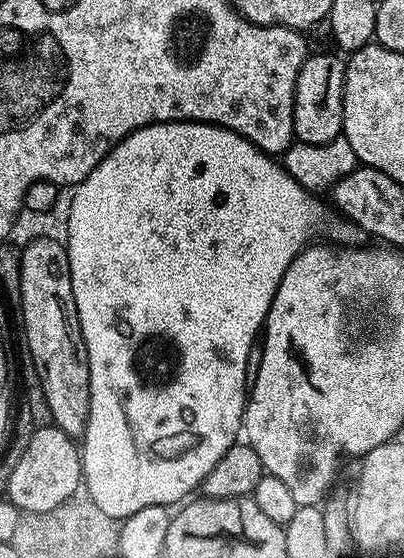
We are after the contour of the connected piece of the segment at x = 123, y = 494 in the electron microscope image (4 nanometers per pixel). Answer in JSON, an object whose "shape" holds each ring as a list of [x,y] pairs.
{"shape":[[[173,120],[173,121],[172,121],[172,123],[171,123],[171,124],[149,124],[149,125],[148,125],[148,126],[144,126],[144,127],[143,127],[143,128],[137,128],[137,129],[136,129],[136,130],[135,130],[135,131],[134,131],[134,132],[133,132],[133,133],[132,133],[132,134],[128,134],[128,135],[127,135],[127,136],[125,136],[125,138],[124,138],[124,139],[122,139],[122,141],[120,141],[120,142],[119,142],[119,143],[118,143],[118,145],[116,145],[116,147],[114,147],[114,148],[113,148],[113,150],[111,150],[111,151],[110,151],[110,153],[109,153],[109,154],[108,154],[108,155],[106,155],[106,156],[105,156],[105,158],[103,158],[103,159],[102,159],[102,160],[101,160],[101,161],[100,161],[100,163],[99,163],[99,164],[97,164],[97,165],[96,165],[96,166],[95,166],[95,167],[94,167],[94,169],[93,169],[93,170],[92,170],[92,174],[88,174],[88,178],[84,178],[84,179],[83,179],[83,180],[82,180],[82,183],[81,183],[81,184],[79,184],[79,185],[77,185],[77,187],[75,187],[75,188],[74,188],[74,189],[73,189],[73,192],[74,192],[74,197],[72,197],[72,198],[71,198],[71,200],[70,200],[70,217],[68,217],[68,218],[67,218],[67,220],[66,220],[66,236],[65,236],[65,235],[64,235],[64,243],[65,243],[65,245],[66,245],[66,253],[67,253],[67,254],[68,254],[68,258],[69,258],[69,259],[70,259],[70,277],[71,277],[71,278],[72,278],[72,294],[73,294],[73,295],[74,295],[74,297],[75,297],[75,298],[76,298],[76,310],[77,310],[77,311],[78,311],[78,317],[79,317],[79,318],[80,318],[80,326],[81,326],[81,327],[82,327],[82,333],[83,333],[83,334],[84,334],[84,342],[85,342],[85,343],[86,343],[86,349],[87,349],[87,350],[88,350],[88,358],[89,358],[89,359],[90,359],[90,421],[88,421],[88,422],[87,422],[87,424],[86,424],[86,434],[85,434],[85,437],[84,437],[84,439],[83,439],[83,440],[82,440],[82,441],[81,441],[81,444],[80,444],[80,455],[81,455],[81,457],[82,457],[82,479],[83,479],[83,481],[85,481],[85,482],[86,482],[86,484],[87,484],[87,486],[88,486],[88,492],[90,492],[90,494],[93,494],[93,495],[94,495],[94,497],[95,497],[95,498],[97,498],[97,499],[98,499],[98,503],[99,503],[99,504],[102,504],[102,505],[103,505],[103,506],[105,506],[105,507],[106,507],[106,510],[107,510],[107,511],[108,511],[108,512],[113,512],[113,511],[115,511],[115,512],[117,512],[117,513],[119,513],[119,512],[121,512],[121,511],[133,511],[133,510],[142,510],[142,509],[143,509],[143,508],[145,508],[145,507],[148,507],[148,506],[156,506],[156,505],[157,505],[157,504],[161,504],[161,505],[165,505],[165,506],[174,506],[174,505],[177,505],[177,504],[178,504],[178,503],[179,503],[179,502],[182,502],[182,501],[185,501],[185,500],[186,500],[186,499],[187,499],[187,497],[189,497],[189,496],[190,496],[190,495],[191,495],[191,493],[190,493],[190,494],[189,494],[189,492],[190,492],[190,491],[192,491],[192,490],[193,490],[193,488],[195,488],[195,489],[197,489],[197,488],[198,488],[198,487],[199,487],[199,485],[201,485],[201,483],[202,483],[202,479],[204,479],[204,477],[206,477],[206,475],[207,475],[207,474],[209,474],[209,472],[210,472],[210,471],[211,471],[211,470],[212,470],[212,466],[216,466],[216,462],[220,462],[220,458],[221,458],[221,457],[222,457],[222,455],[223,455],[223,454],[225,454],[225,453],[226,453],[226,452],[227,452],[227,451],[228,451],[228,449],[230,449],[230,447],[232,447],[232,446],[233,446],[233,444],[234,444],[234,443],[236,443],[236,441],[237,441],[237,440],[238,440],[238,439],[239,439],[239,436],[240,436],[240,429],[241,429],[241,428],[242,428],[242,427],[243,427],[243,424],[244,424],[244,413],[245,413],[245,410],[246,410],[246,401],[247,401],[247,399],[248,399],[248,389],[247,389],[247,388],[246,388],[246,386],[245,386],[245,367],[246,367],[246,365],[247,365],[247,357],[248,357],[248,352],[249,352],[249,350],[250,350],[250,349],[252,349],[252,346],[253,346],[253,345],[254,345],[254,343],[255,343],[255,342],[256,342],[256,341],[257,341],[257,340],[258,340],[258,339],[259,339],[259,336],[260,336],[260,333],[261,333],[261,332],[262,332],[262,331],[263,331],[263,328],[264,328],[264,325],[265,325],[265,323],[266,323],[266,315],[267,315],[267,314],[268,314],[268,310],[269,310],[269,309],[270,309],[270,307],[271,307],[271,306],[272,306],[272,298],[273,298],[273,297],[274,297],[274,295],[275,295],[275,294],[276,294],[276,290],[277,290],[277,289],[278,289],[278,287],[279,287],[279,286],[280,286],[280,278],[284,278],[284,270],[288,270],[288,266],[289,266],[289,265],[290,265],[290,264],[291,264],[291,263],[292,263],[292,261],[294,261],[294,260],[295,260],[295,259],[296,259],[296,257],[297,257],[297,256],[298,256],[298,253],[299,253],[299,252],[301,252],[301,251],[302,251],[302,249],[303,249],[303,248],[305,248],[305,247],[307,247],[307,244],[308,244],[308,241],[309,241],[309,240],[306,240],[306,239],[308,239],[308,238],[309,238],[309,236],[310,236],[310,231],[312,231],[312,230],[313,230],[313,228],[314,228],[314,219],[316,219],[316,218],[317,218],[317,216],[318,216],[318,206],[317,206],[317,204],[316,204],[316,203],[315,203],[315,202],[314,202],[314,200],[313,200],[313,198],[315,198],[315,197],[314,197],[314,196],[313,196],[313,195],[311,195],[311,193],[310,193],[310,192],[309,192],[309,191],[306,191],[306,189],[305,189],[305,188],[302,188],[302,187],[301,187],[301,185],[299,185],[299,184],[298,184],[298,183],[296,183],[296,182],[295,182],[295,181],[294,181],[294,180],[293,180],[293,179],[292,179],[292,178],[291,178],[291,177],[290,177],[290,176],[289,176],[289,175],[288,175],[288,173],[287,173],[287,172],[286,172],[286,171],[285,171],[285,169],[284,169],[284,168],[283,168],[283,165],[282,165],[282,164],[281,164],[281,163],[279,163],[279,161],[278,161],[278,160],[277,160],[277,159],[274,159],[274,158],[271,158],[271,157],[269,157],[269,156],[267,156],[267,155],[266,155],[266,153],[264,153],[264,152],[262,152],[262,151],[260,151],[260,150],[259,150],[259,149],[258,149],[258,147],[256,147],[256,145],[255,145],[255,144],[253,144],[253,143],[252,143],[252,142],[248,142],[248,141],[247,141],[247,140],[246,140],[246,139],[244,139],[244,138],[243,138],[243,137],[242,137],[242,136],[241,136],[241,135],[240,135],[240,134],[236,134],[236,133],[235,133],[235,132],[233,132],[233,131],[232,131],[232,130],[228,130],[228,129],[227,129],[227,128],[221,128],[221,126],[220,126],[220,125],[219,125],[219,124],[203,124],[203,123],[201,123],[201,122],[195,122],[195,121],[193,121],[193,120]]]}

